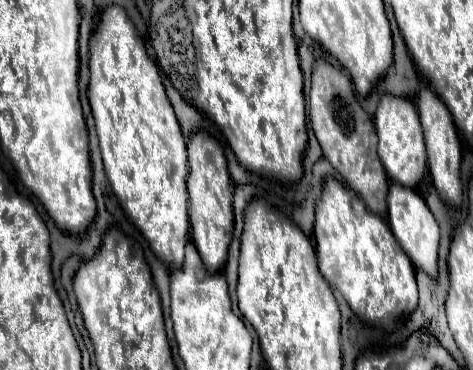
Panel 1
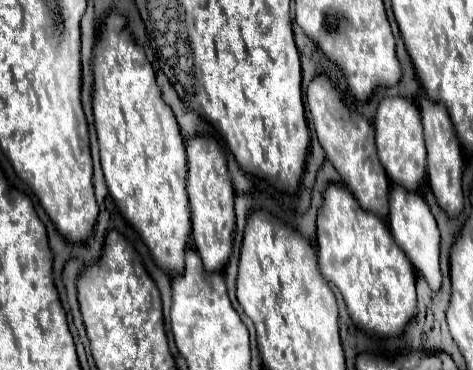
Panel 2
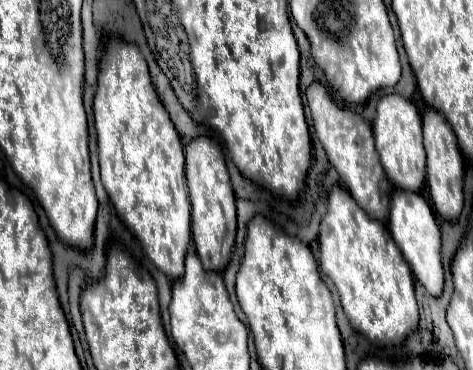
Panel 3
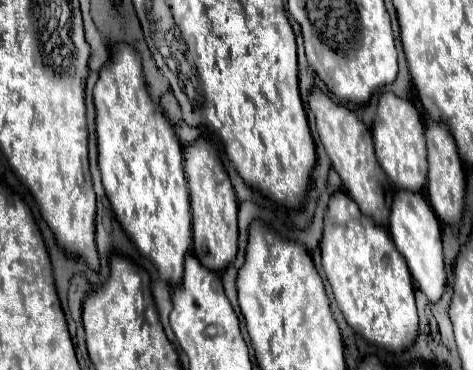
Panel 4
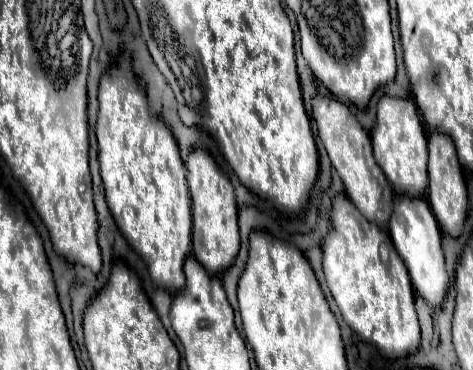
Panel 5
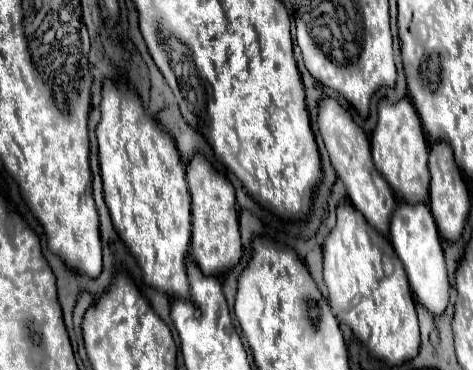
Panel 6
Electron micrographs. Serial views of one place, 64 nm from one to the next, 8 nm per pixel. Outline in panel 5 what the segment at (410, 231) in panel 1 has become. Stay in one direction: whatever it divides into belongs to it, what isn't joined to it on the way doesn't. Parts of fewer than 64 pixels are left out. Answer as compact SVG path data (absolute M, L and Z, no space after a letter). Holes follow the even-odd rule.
M398 196L394 202L394 212L390 216L390 238L392 238L396 252L400 254L400 258L404 260L408 268L412 288L416 290L416 294L422 296L428 302L428 306L436 310L442 308L450 280L446 274L444 254L442 254L442 244L440 244L442 234L436 224L436 218L432 216L428 202L424 202L422 198Z

